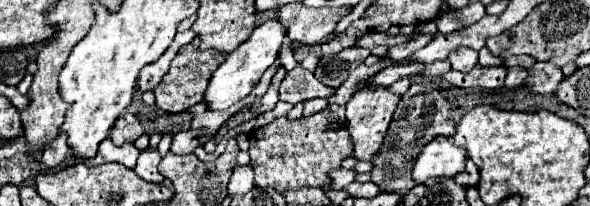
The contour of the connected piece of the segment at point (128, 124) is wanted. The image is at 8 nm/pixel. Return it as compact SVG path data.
M130 112L122 114L118 118L118 122L114 124L114 130L110 132L110 140L116 144L116 146L122 146L124 142L134 142L136 138L140 138L144 134L144 128L142 124L138 122L138 118Z

